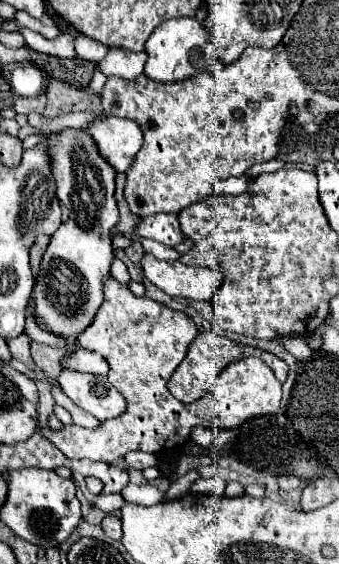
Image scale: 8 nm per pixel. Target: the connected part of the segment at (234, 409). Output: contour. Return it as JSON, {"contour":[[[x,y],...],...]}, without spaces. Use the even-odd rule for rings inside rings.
{"contour":[[[113,277],[105,283],[105,301],[101,305],[101,313],[93,319],[93,325],[77,337],[79,345],[87,351],[95,351],[103,355],[109,361],[109,379],[111,383],[121,391],[121,395],[127,401],[127,409],[117,419],[101,421],[97,429],[85,429],[79,425],[67,425],[61,431],[43,429],[39,427],[39,433],[47,437],[57,449],[61,449],[69,459],[91,459],[91,461],[103,461],[113,463],[121,457],[125,457],[129,451],[145,451],[145,453],[159,453],[163,449],[173,449],[179,445],[185,445],[189,441],[189,433],[197,423],[203,423],[211,429],[237,429],[243,421],[259,415],[269,415],[279,411],[281,401],[281,381],[275,377],[275,373],[257,357],[245,357],[229,367],[217,377],[215,385],[195,403],[181,403],[177,401],[171,391],[167,389],[169,377],[179,367],[179,363],[185,359],[189,345],[199,335],[197,325],[193,319],[181,311],[173,311],[171,307],[147,299],[147,297],[135,297],[127,285],[117,283]]]}

